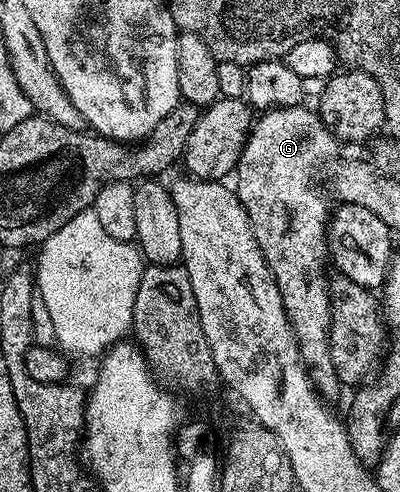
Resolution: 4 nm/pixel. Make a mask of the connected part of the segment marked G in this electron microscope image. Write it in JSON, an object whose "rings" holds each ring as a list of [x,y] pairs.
{"rings":[[[308,105],[299,107],[273,107],[261,114],[259,118],[253,122],[252,130],[248,133],[248,140],[240,154],[240,160],[236,163],[234,172],[234,190],[240,199],[242,209],[246,209],[246,217],[250,221],[250,229],[254,233],[254,241],[258,241],[258,249],[262,249],[262,257],[266,261],[266,265],[270,269],[270,273],[274,277],[274,281],[278,285],[278,293],[282,293],[282,305],[286,309],[286,317],[290,329],[294,333],[294,341],[296,348],[300,354],[302,365],[306,369],[306,373],[312,382],[312,388],[320,394],[321,399],[332,401],[332,398],[342,390],[342,384],[338,373],[334,373],[334,360],[330,358],[330,297],[328,296],[329,276],[324,275],[324,266],[329,266],[330,256],[328,253],[328,221],[330,218],[330,206],[326,200],[320,196],[320,167],[324,167],[336,155],[336,146],[338,140],[332,131],[321,121],[319,114],[315,110],[312,111]]]}

